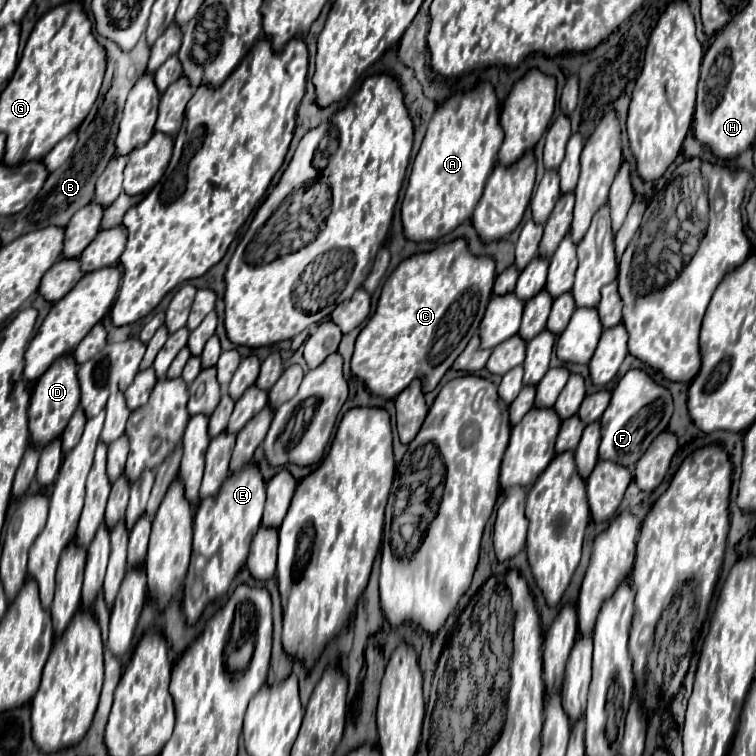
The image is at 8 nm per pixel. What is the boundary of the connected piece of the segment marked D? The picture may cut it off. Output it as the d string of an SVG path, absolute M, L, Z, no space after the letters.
M72 354L60 356L38 378L38 382L34 386L34 392L32 392L32 398L30 398L30 408L28 408L28 424L30 424L32 442L38 448L44 448L48 442L52 442L54 438L58 438L62 434L62 430L66 428L70 416L74 414L74 410L80 402L80 386L78 386L76 370L78 370L78 364L76 364Z

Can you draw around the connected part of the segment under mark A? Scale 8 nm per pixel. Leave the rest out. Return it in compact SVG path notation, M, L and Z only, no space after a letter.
M488 82L470 92L456 92L436 108L402 200L400 212L406 238L416 242L436 240L472 216L504 138L498 118L498 98Z

